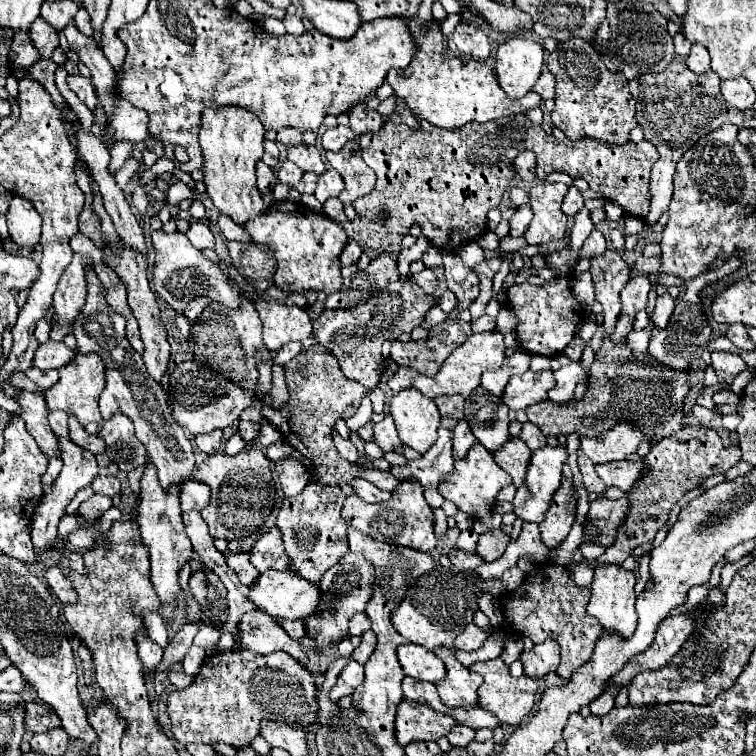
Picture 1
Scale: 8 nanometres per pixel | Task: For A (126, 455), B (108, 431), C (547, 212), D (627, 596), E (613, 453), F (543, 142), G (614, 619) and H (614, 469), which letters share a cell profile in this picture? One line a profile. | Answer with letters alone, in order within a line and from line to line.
A B
C
D G
E
F
H

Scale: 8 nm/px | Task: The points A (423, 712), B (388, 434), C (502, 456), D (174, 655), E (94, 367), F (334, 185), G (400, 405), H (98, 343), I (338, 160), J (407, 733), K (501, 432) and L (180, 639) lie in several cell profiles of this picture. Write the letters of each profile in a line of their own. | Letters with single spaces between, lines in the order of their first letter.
A J
B
C
D L
E
F
G
H
I
K

